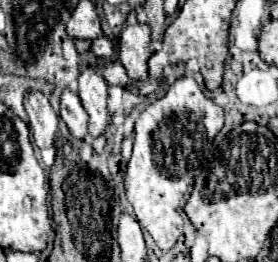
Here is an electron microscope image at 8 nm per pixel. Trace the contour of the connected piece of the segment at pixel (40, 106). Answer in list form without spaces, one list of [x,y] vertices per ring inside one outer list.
[[[31,92],[25,96],[25,110],[29,114],[29,128],[33,130],[35,144],[39,148],[49,148],[55,144],[59,116],[51,108],[49,98],[41,92]]]

